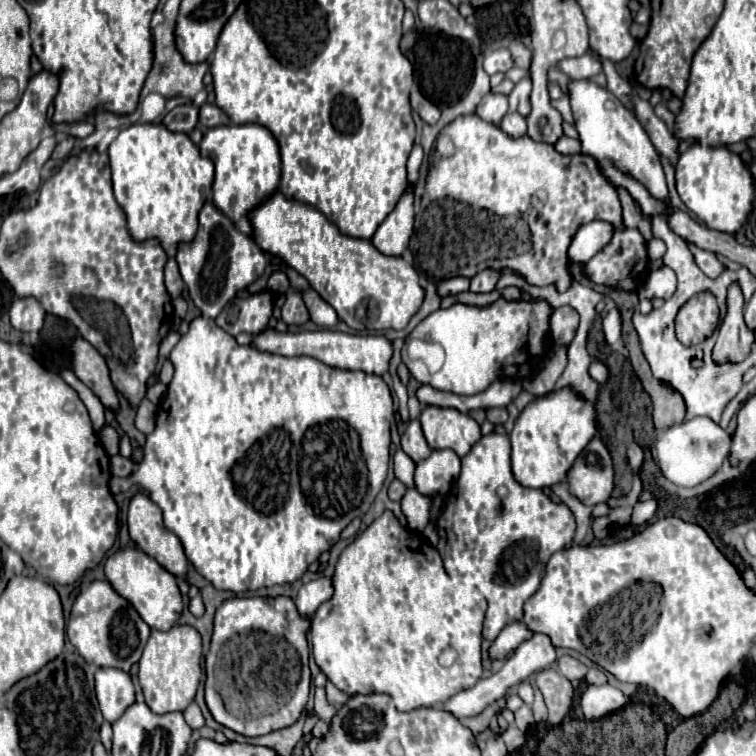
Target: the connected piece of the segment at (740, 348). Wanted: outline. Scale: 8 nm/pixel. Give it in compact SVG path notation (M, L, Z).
M730 286L728 290L728 314L720 324L720 334L714 344L712 358L714 362L742 362L748 358L754 346L754 332L744 324L744 300L738 286Z

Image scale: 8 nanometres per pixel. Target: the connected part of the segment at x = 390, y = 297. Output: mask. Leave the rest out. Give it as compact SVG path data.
M274 192L270 198L262 200L250 214L250 226L252 226L252 238L260 246L262 252L276 256L284 264L292 266L298 274L302 274L310 286L336 310L338 318L344 320L354 330L384 330L394 328L402 330L412 314L420 308L424 290L418 282L418 272L406 258L396 256L384 256L374 248L370 240L352 238L346 234L340 234L338 226L326 220L320 210L308 204L300 204L298 200L284 198L282 192Z

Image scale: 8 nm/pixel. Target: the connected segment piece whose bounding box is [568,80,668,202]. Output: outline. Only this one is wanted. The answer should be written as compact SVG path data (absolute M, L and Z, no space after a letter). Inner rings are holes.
M570 80L568 94L570 94L572 112L574 112L574 126L582 142L582 152L596 160L604 160L604 158L614 160L614 164L622 172L642 182L654 198L668 202L668 188L666 188L658 152L652 146L638 118L610 90L598 86L592 80Z

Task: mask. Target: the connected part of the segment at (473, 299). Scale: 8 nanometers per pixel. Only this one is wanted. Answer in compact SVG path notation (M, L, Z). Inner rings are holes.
M492 290L488 294L472 294L472 292L462 292L462 294L456 294L456 296L448 296L444 298L442 306L448 308L456 302L460 304L466 304L466 306L490 306L492 302L496 302L500 298L500 292L498 290Z

